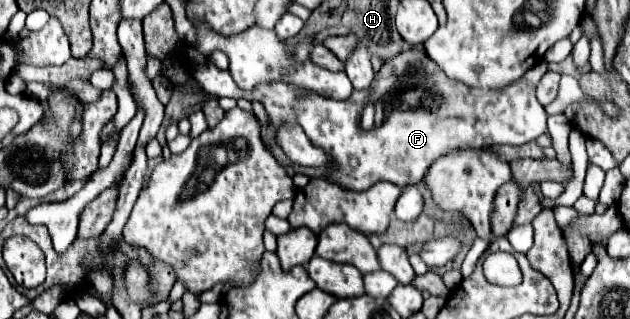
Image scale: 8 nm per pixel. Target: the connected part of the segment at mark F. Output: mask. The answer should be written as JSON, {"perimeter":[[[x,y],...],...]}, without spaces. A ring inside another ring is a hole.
{"perimeter":[[[411,48],[411,50],[407,50],[407,52],[403,52],[403,54],[399,54],[399,56],[395,56],[391,62],[385,62],[383,66],[381,66],[381,70],[375,74],[375,78],[373,78],[373,82],[371,82],[371,86],[369,86],[369,90],[355,90],[347,100],[331,100],[331,98],[325,98],[325,96],[317,96],[315,92],[305,92],[305,90],[301,90],[301,88],[297,88],[297,86],[293,86],[293,84],[285,84],[285,82],[271,82],[271,84],[261,84],[261,86],[255,86],[253,90],[249,90],[249,92],[245,92],[243,94],[243,90],[233,82],[233,78],[231,78],[231,74],[229,74],[229,70],[219,70],[217,66],[213,66],[211,62],[209,64],[205,64],[205,66],[193,66],[193,70],[191,70],[191,74],[193,74],[193,78],[201,84],[201,88],[205,88],[205,92],[207,94],[211,94],[211,96],[231,96],[231,98],[249,98],[249,100],[259,100],[259,102],[263,102],[265,104],[265,108],[267,108],[267,112],[269,112],[269,123],[266,126],[261,126],[261,138],[267,149],[273,149],[275,152],[275,158],[281,164],[283,158],[285,158],[285,154],[283,154],[283,150],[279,148],[279,146],[273,146],[273,143],[276,144],[276,134],[277,128],[279,128],[279,124],[283,124],[283,122],[297,122],[297,124],[301,124],[303,126],[303,130],[305,130],[305,134],[309,136],[309,140],[313,142],[313,144],[317,144],[317,146],[321,146],[325,152],[329,152],[335,160],[337,160],[337,164],[339,164],[339,168],[335,168],[335,170],[327,170],[327,168],[308,168],[301,167],[298,165],[293,165],[293,169],[296,173],[302,173],[307,175],[308,177],[324,177],[329,178],[331,182],[335,182],[335,184],[339,184],[341,188],[345,188],[345,190],[367,190],[367,188],[371,188],[373,184],[377,184],[377,182],[381,182],[381,180],[385,180],[385,182],[393,182],[395,186],[401,186],[401,188],[405,188],[405,186],[409,186],[409,184],[419,184],[421,182],[421,178],[423,178],[423,174],[425,174],[425,170],[439,158],[439,156],[443,156],[447,150],[453,150],[453,148],[459,148],[459,146],[473,146],[473,148],[485,148],[485,146],[497,146],[497,144],[511,144],[511,146],[521,146],[521,144],[525,144],[525,142],[531,142],[531,140],[537,140],[541,134],[545,134],[547,132],[547,114],[545,114],[545,110],[543,110],[543,106],[537,102],[537,98],[535,98],[535,88],[537,88],[537,84],[539,84],[539,80],[541,80],[541,76],[547,72],[547,64],[539,64],[539,66],[535,66],[535,68],[531,68],[531,70],[527,70],[525,74],[523,74],[523,78],[521,80],[517,80],[513,86],[507,86],[507,88],[503,88],[503,90],[479,90],[479,88],[471,88],[471,86],[465,86],[463,82],[457,82],[457,80],[451,80],[451,78],[447,78],[445,74],[443,74],[443,70],[433,62],[433,60],[429,60],[429,56],[423,52],[423,50],[419,50],[419,48]],[[399,56],[411,56],[411,72],[415,72],[415,70],[423,70],[431,80],[433,80],[433,92],[435,92],[435,106],[433,106],[433,112],[431,110],[425,110],[425,108],[415,108],[415,110],[399,110],[399,108],[393,108],[393,112],[391,112],[391,116],[379,126],[379,128],[371,128],[371,130],[363,130],[361,128],[361,112],[363,112],[363,106],[367,104],[367,102],[377,102],[379,98],[383,98],[385,94],[387,94],[387,90],[385,90],[385,86],[397,86],[399,84],[399,76],[397,76],[397,72],[399,72],[399,66],[401,68],[405,68],[405,64],[399,64]]]}

